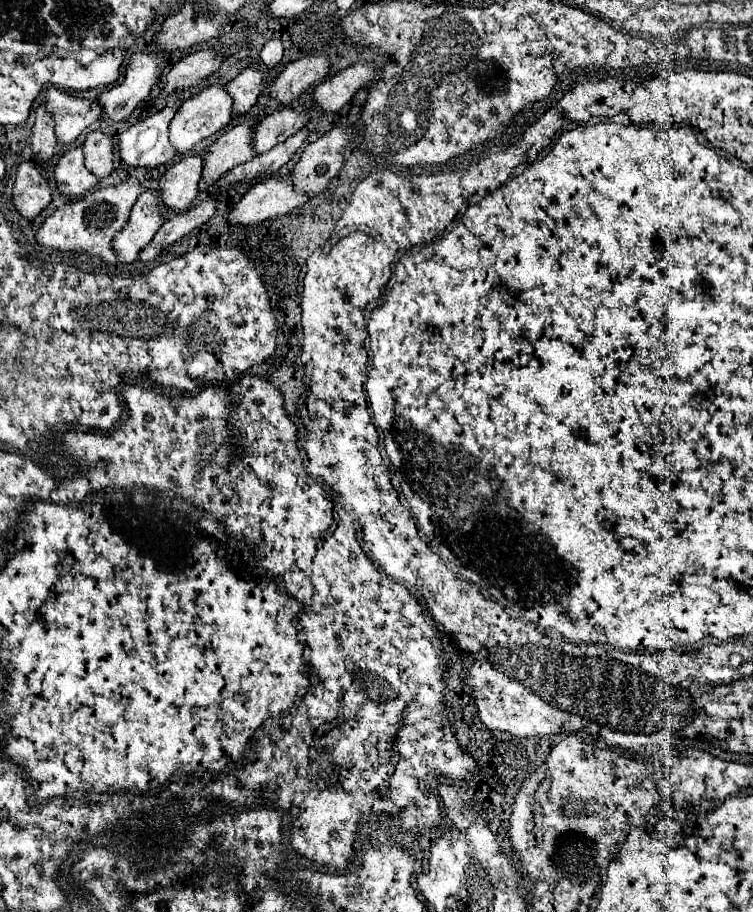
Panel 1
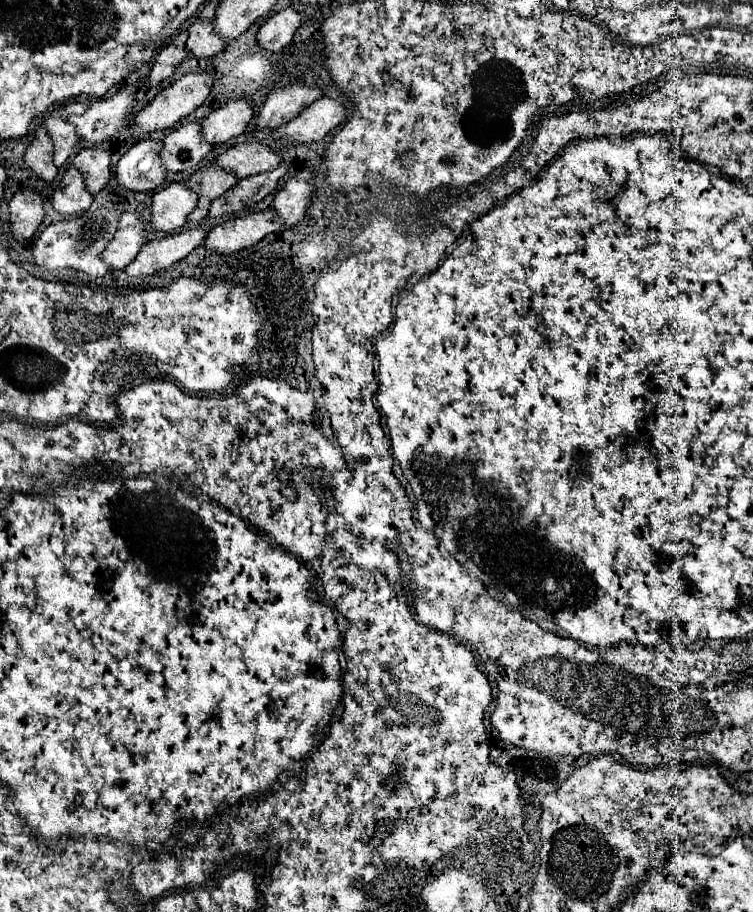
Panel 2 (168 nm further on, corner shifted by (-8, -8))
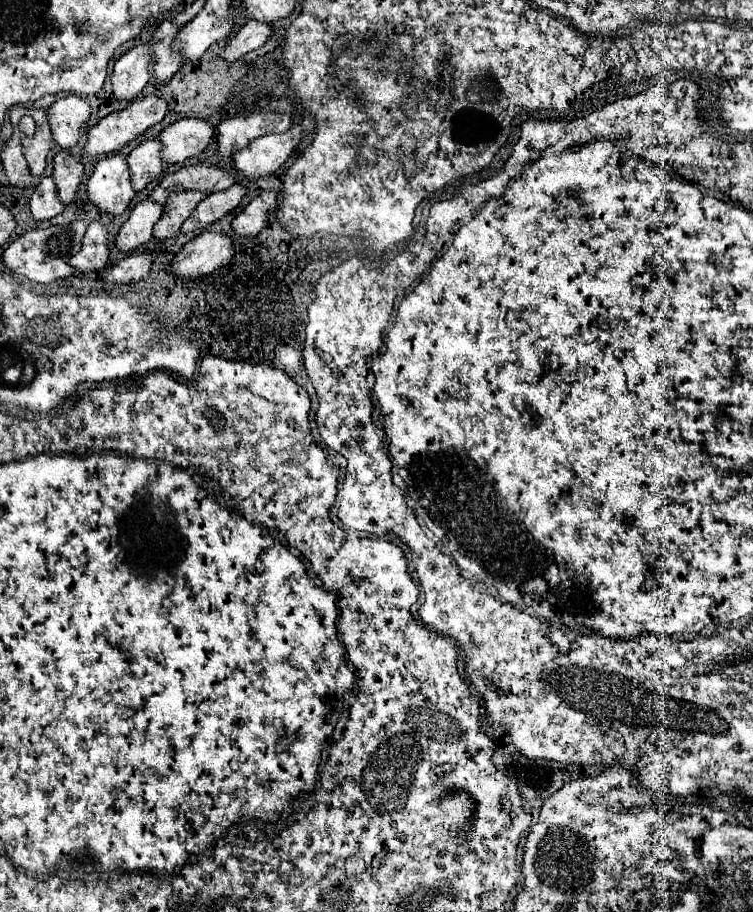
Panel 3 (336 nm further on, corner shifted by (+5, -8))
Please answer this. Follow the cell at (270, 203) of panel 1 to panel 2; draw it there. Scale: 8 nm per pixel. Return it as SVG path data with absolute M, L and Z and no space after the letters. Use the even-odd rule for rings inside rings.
M270 209L262 213L248 213L232 221L226 221L222 225L216 225L206 235L204 247L206 251L216 255L230 255L256 245L264 235L280 229L284 231L284 227L280 227L274 221L274 215Z

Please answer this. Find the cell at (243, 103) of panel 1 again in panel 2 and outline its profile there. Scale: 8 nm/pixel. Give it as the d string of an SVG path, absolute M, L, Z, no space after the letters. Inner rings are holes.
M246 99L230 101L204 117L202 137L210 145L222 145L228 139L244 133L244 127L250 123L250 119L252 119L250 101Z

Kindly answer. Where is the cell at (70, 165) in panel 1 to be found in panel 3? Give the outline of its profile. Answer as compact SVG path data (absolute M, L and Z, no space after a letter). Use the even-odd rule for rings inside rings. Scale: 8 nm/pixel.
M43 177L41 183L35 187L29 207L37 221L47 221L65 209L65 203L59 199L59 193L55 191L55 181L51 177Z

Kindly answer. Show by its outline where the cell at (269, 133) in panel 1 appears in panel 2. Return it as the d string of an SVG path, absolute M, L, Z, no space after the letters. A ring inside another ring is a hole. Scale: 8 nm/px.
M252 141L252 143L240 143L236 147L230 147L222 155L218 155L212 161L212 165L234 173L238 179L244 179L250 175L276 169L280 165L280 155L270 147L262 145L260 141Z

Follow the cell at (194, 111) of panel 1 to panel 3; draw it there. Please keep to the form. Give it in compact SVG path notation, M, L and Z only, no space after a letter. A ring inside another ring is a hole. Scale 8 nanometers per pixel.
M159 137L145 139L129 153L127 165L131 171L131 181L137 191L145 189L147 183L151 183L169 169L167 161L161 159L161 153L163 153L163 143L159 143Z

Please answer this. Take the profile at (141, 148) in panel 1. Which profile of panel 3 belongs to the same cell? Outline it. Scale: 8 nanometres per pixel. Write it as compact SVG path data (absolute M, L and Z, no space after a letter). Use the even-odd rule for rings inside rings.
M113 153L101 159L87 183L89 199L105 213L123 213L131 203L135 189L127 171L127 155Z

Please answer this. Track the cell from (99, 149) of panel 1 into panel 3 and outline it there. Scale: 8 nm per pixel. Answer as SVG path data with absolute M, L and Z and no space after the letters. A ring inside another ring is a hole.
M61 149L53 157L53 179L63 203L71 203L75 199L81 177L83 177L83 163L69 151Z

